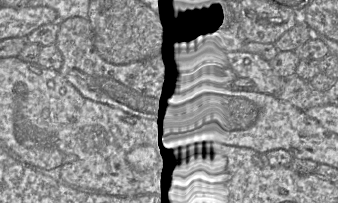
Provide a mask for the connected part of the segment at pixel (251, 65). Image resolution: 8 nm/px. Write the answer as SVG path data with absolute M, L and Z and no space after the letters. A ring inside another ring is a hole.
M234 51L227 55L228 68L239 78L253 82L255 91L277 95L284 80L271 68L269 61L246 51Z

